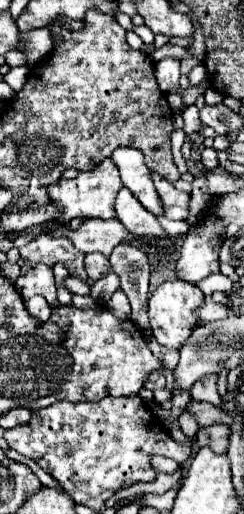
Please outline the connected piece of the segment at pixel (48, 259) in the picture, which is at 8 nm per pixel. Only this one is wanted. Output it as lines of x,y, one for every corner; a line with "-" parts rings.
38,234
34,240
30,240
26,246
20,248
20,256
34,268
36,264
54,266
56,262
64,264
70,272
70,276
88,280
88,274
84,270
84,254
76,252
68,238
52,238
46,234

